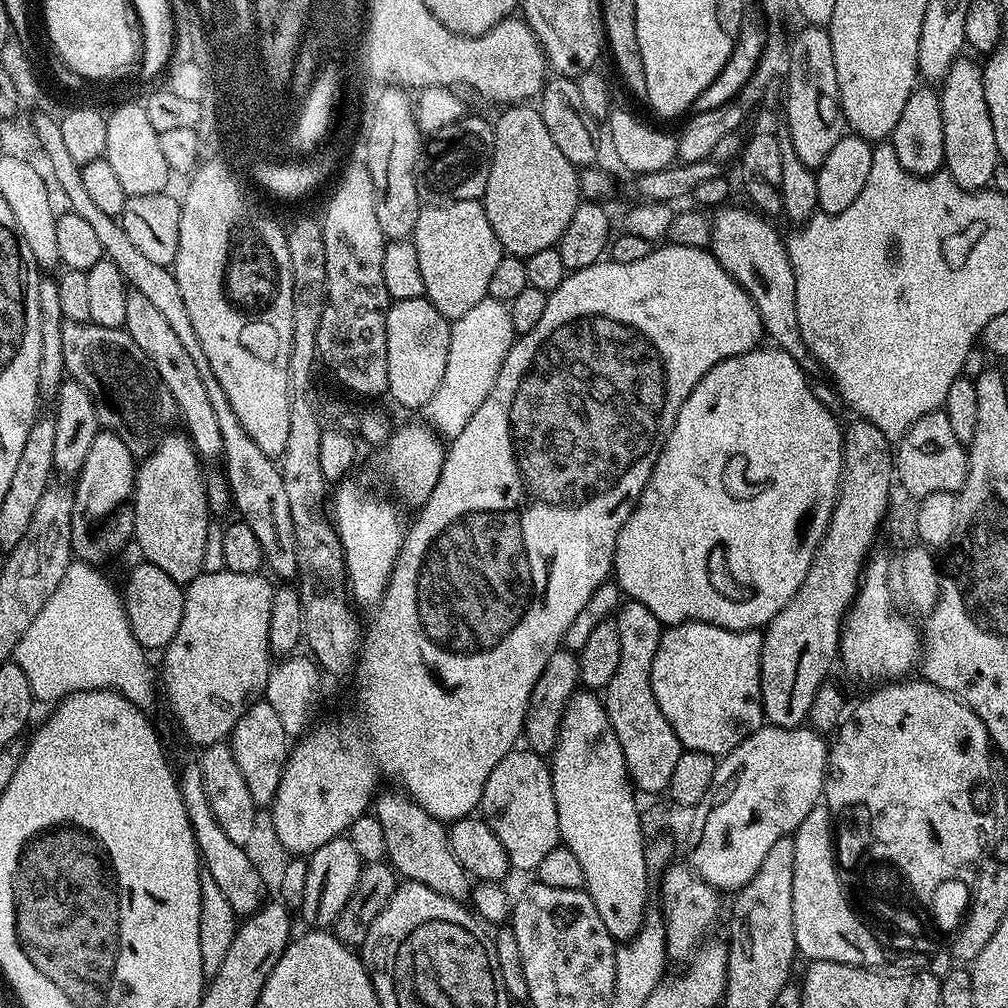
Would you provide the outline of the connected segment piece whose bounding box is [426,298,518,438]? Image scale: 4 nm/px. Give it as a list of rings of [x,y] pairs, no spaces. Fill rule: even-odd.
[[[487,298],[451,321],[450,327],[452,333],[450,350],[446,354],[446,374],[442,374],[438,390],[434,390],[431,402],[426,405],[426,413],[432,419],[431,427],[444,438],[457,436],[466,430],[466,422],[474,418],[478,406],[486,402],[486,394],[494,390],[494,378],[498,378],[498,370],[502,370],[506,354],[510,354],[518,339],[514,322],[510,322],[507,304]]]

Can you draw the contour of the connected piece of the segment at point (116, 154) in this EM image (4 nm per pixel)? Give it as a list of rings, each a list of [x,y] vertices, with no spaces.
[[[121,103],[119,110],[111,116],[106,126],[106,150],[104,156],[111,168],[118,173],[122,190],[128,197],[144,194],[146,197],[163,192],[169,186],[170,169],[166,158],[162,158],[160,133],[150,126],[150,118],[145,116],[138,103]]]

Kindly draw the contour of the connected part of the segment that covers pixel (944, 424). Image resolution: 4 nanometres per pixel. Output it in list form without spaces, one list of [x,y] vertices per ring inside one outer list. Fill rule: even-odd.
[[[943,410],[918,418],[918,422],[899,437],[894,448],[894,476],[899,487],[901,484],[915,498],[939,492],[959,493],[964,487],[968,477],[968,450],[966,445],[958,442],[950,427],[950,418],[946,418]]]

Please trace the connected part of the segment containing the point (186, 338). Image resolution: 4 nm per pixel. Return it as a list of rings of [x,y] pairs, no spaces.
[[[108,236],[108,249],[104,254],[107,259],[114,262],[114,266],[118,266],[118,270],[122,270],[126,283],[138,294],[143,294],[166,317],[166,322],[174,329],[175,336],[181,340],[182,346],[186,346],[186,354],[190,354],[191,360],[194,361],[198,375],[202,378],[202,386],[206,386],[206,394],[214,405],[214,414],[218,417],[218,427],[222,430],[222,442],[224,443],[222,457],[224,469],[222,472],[228,481],[229,490],[232,491],[235,511],[240,511],[239,519],[246,526],[250,526],[250,530],[254,530],[254,535],[262,546],[267,571],[273,577],[281,576],[284,579],[281,581],[295,581],[298,570],[298,550],[294,542],[294,518],[290,518],[290,501],[286,495],[286,485],[282,482],[279,463],[273,457],[262,454],[262,450],[258,450],[258,446],[250,438],[250,434],[246,434],[246,430],[242,430],[242,422],[238,422],[238,414],[234,414],[234,410],[230,410],[230,398],[226,398],[226,390],[222,390],[222,386],[218,386],[218,378],[214,378],[214,374],[210,370],[210,358],[206,358],[206,354],[202,354],[198,334],[194,334],[194,322],[190,322],[190,310],[186,310],[186,302],[182,299],[182,290],[178,290],[175,271],[158,262],[150,262],[150,258],[145,258],[142,255],[142,250],[138,250],[138,246],[134,246],[134,242],[130,242],[130,238],[126,238],[126,236]]]

